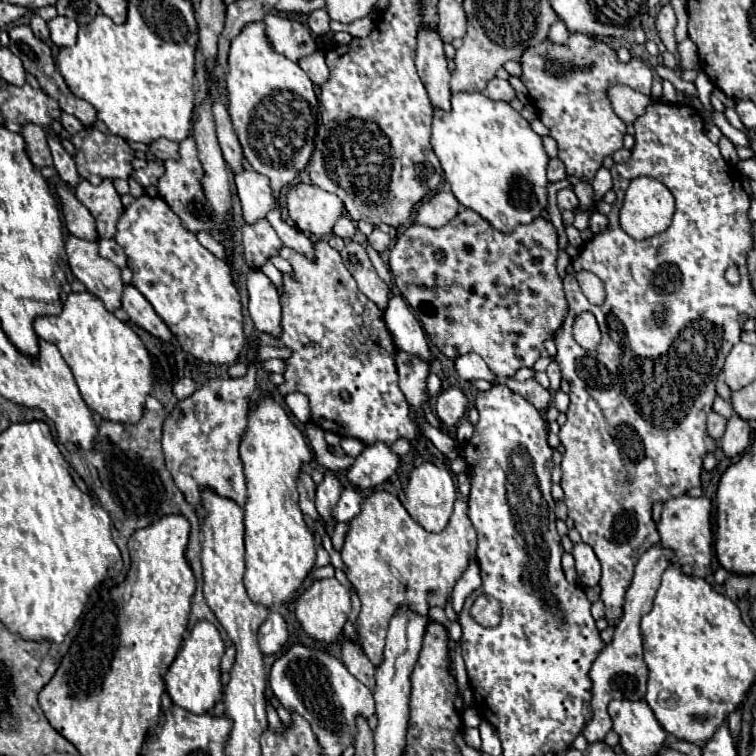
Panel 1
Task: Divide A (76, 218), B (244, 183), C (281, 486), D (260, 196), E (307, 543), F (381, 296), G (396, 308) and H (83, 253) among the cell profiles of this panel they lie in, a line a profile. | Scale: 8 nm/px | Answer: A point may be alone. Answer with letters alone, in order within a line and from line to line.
A
B D
C E
F
G
H

